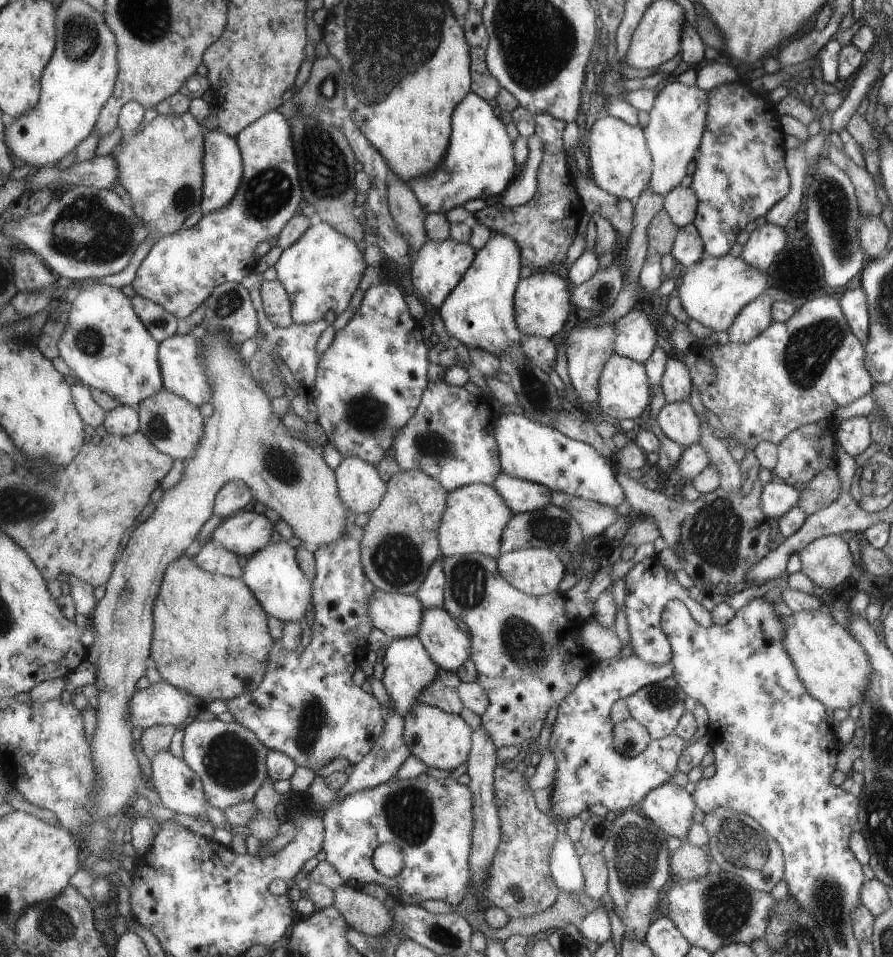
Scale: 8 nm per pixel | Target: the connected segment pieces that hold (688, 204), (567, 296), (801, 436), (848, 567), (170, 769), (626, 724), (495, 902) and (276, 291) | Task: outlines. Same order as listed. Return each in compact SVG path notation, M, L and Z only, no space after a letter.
M678 185L663 197L662 208L667 212L671 223L678 229L691 224L696 214L697 200L690 188Z
M533 271L528 278L523 278L516 293L517 324L525 336L538 335L555 339L556 335L567 326L567 320L571 316L572 294L569 284L563 276L555 272Z
M825 420L811 422L795 428L793 432L789 432L787 436L779 440L775 448L777 461L772 472L783 483L795 484L795 482L802 482L805 484L817 472L833 465L833 436L831 436L829 424Z
M841 535L818 537L798 554L800 572L817 587L830 590L851 579L853 558Z
M171 750L153 756L153 783L161 803L181 815L207 816L208 797L201 776Z
M629 718L616 724L613 730L615 750L625 758L635 758L649 747L649 730L637 720Z
M505 746L498 749L498 764L494 775L496 796L500 799L500 820L502 821L502 840L499 844L499 850L495 854L493 860L493 868L491 868L491 876L487 880L487 904L492 907L500 907L511 916L511 919L527 918L527 916L537 916L541 912L552 908L559 900L561 891L558 888L555 878L552 874L552 853L553 844L556 844L557 824L553 822L551 817L545 812L539 810L537 802L535 802L535 794L533 790L527 786L529 774L520 774L517 771L511 772L505 768L505 764L509 760L515 759L517 754L524 749L523 746Z
M278 279L262 283L262 295L259 302L264 304L267 315L278 326L288 327L293 324L292 297Z

